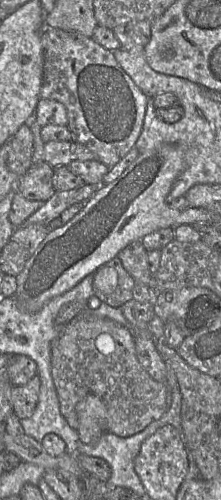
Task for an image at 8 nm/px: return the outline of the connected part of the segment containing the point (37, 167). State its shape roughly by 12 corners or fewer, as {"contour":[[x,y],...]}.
{"contour":[[32,164],[17,192],[27,200],[46,202],[55,193],[54,168]]}

